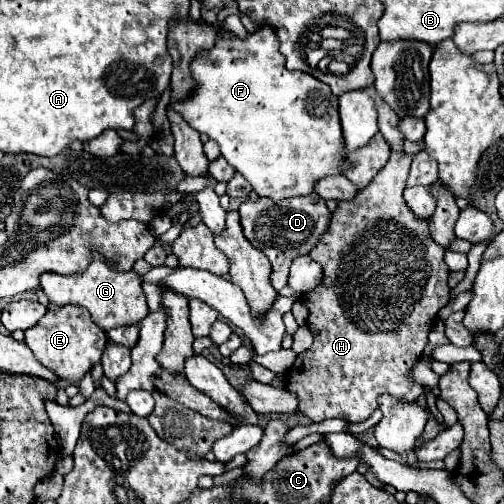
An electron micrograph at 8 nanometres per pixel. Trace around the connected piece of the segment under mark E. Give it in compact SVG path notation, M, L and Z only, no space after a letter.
M63 305L57 309L49 309L39 319L39 323L25 329L25 343L29 345L33 355L37 355L37 359L45 367L55 371L61 379L79 381L93 367L93 363L101 361L103 349L107 345L107 333L91 321L91 315L89 311L85 311L85 307Z

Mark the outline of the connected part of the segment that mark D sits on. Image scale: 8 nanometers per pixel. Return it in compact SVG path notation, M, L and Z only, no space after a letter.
M317 193L285 199L281 203L273 203L271 199L265 199L265 197L259 197L257 201L247 199L245 203L241 203L239 213L241 213L241 225L247 239L251 241L253 247L263 251L265 257L271 261L271 269L273 269L271 285L275 291L281 291L281 287L287 285L289 265L293 263L295 257L309 253L317 245L319 237L327 231L329 219L331 219L331 213L325 201Z

